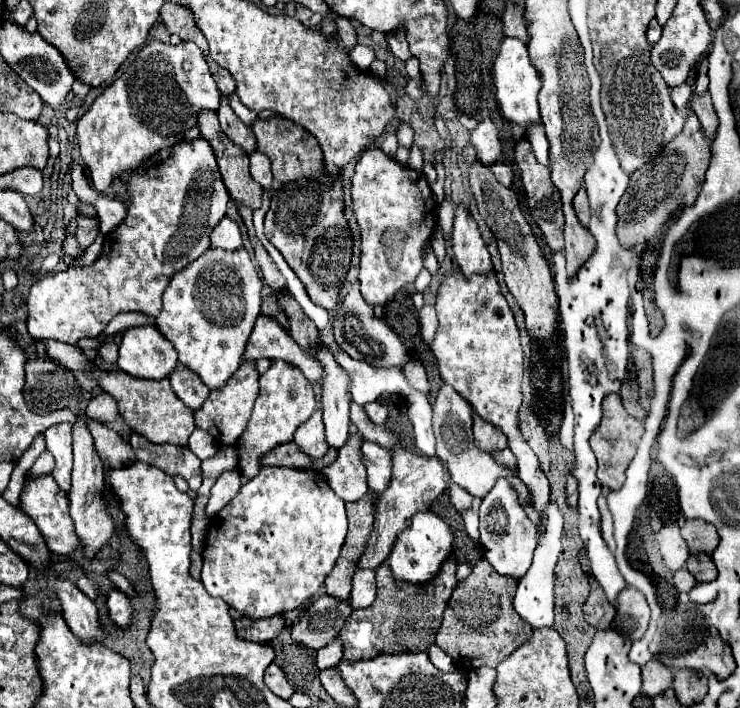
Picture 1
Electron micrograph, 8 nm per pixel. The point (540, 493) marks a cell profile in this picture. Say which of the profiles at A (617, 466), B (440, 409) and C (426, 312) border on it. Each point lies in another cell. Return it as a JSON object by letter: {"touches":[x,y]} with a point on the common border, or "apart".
{"A":"apart","B":{"touches":[529,493]},"C":{"touches":[437,323]}}

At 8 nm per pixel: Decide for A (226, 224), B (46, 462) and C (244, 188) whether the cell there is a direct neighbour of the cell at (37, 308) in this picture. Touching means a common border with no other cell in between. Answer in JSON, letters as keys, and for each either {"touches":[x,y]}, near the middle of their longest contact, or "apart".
{"A":{"touches":[212,230]},"B":"apart","C":{"touches":[217,165]}}

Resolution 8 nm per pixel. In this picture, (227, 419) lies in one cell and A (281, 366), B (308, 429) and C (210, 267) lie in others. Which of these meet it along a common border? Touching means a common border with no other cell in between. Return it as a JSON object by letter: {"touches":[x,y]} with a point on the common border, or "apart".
{"A":{"touches":[251,411]},"B":"apart","C":{"touches":[228,378]}}

